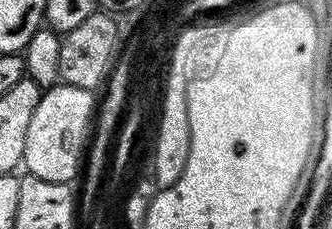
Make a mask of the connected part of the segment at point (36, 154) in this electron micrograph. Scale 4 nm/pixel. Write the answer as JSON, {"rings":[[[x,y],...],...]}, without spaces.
{"rings":[[[60,82],[42,91],[39,106],[35,106],[35,114],[31,114],[27,142],[23,146],[23,168],[28,175],[43,178],[43,182],[68,185],[74,183],[76,176],[78,179],[83,168],[83,153],[90,143],[91,129],[95,124],[93,96],[88,88]]]}

